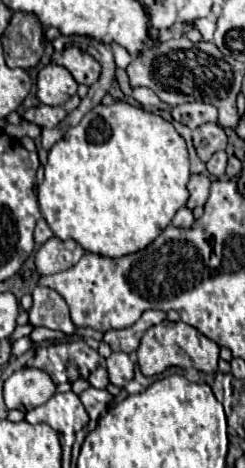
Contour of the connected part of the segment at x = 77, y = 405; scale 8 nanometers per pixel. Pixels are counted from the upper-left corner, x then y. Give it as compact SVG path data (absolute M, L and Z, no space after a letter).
M74 391L56 393L48 403L26 413L28 423L46 423L60 435L76 433L88 423L88 413Z

